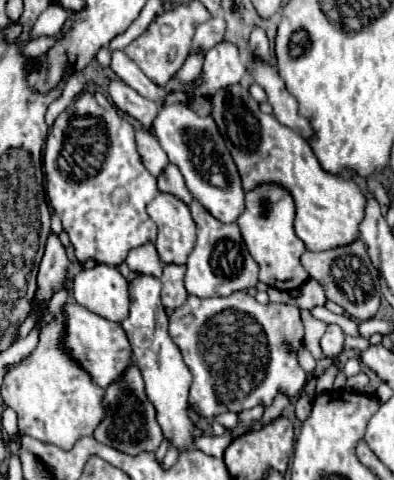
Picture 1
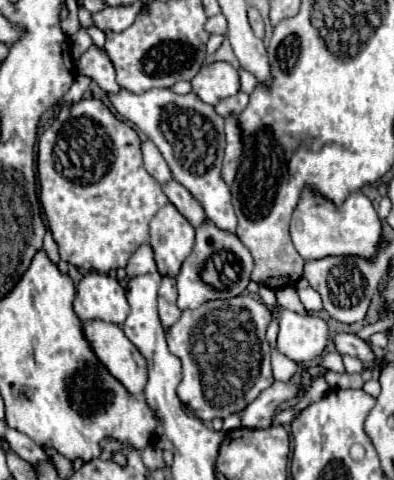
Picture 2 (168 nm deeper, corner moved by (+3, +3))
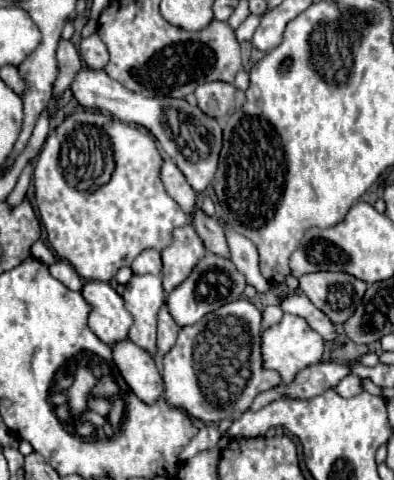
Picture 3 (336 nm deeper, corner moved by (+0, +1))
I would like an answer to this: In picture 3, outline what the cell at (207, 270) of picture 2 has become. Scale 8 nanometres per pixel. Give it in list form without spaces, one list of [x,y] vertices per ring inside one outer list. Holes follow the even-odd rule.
[[[206,253],[206,257],[196,265],[196,269],[192,271],[192,275],[180,285],[176,287],[174,291],[168,293],[168,299],[166,299],[166,307],[170,311],[170,315],[174,317],[174,321],[178,323],[178,327],[186,327],[186,325],[194,325],[198,323],[206,313],[210,311],[216,311],[218,307],[238,299],[242,295],[246,287],[246,279],[242,279],[242,273],[238,273],[238,269],[234,267],[234,263],[230,259],[222,259],[218,255],[210,255]],[[212,273],[224,273],[226,279],[230,281],[230,287],[222,287],[220,283],[210,283],[208,281],[208,275]]]

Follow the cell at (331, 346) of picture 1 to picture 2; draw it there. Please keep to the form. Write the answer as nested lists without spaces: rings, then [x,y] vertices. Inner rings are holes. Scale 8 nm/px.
[[[260,285],[258,294],[264,304],[272,304],[281,313],[277,347],[285,357],[295,363],[307,363],[323,353],[329,343],[329,325],[321,317],[297,315],[283,309],[276,302],[275,290],[265,285]]]

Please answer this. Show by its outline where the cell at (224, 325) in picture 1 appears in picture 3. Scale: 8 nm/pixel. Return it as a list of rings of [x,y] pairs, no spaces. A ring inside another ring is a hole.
[[[238,299],[222,305],[220,309],[202,317],[196,325],[182,327],[176,345],[162,357],[162,377],[164,377],[164,399],[170,407],[186,409],[186,413],[194,419],[202,419],[206,423],[218,423],[222,419],[238,419],[246,409],[250,409],[254,397],[262,391],[268,391],[280,385],[276,371],[266,371],[262,367],[262,351],[260,351],[260,321],[262,313],[248,301]]]

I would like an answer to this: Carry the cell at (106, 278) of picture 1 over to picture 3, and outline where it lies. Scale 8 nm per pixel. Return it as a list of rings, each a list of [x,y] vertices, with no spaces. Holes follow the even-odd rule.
[[[88,281],[82,289],[84,299],[92,305],[88,327],[106,345],[116,345],[128,337],[132,315],[124,307],[124,299],[104,281]]]

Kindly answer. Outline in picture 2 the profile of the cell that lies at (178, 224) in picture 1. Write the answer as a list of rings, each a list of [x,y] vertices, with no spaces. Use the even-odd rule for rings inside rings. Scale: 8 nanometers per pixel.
[[[167,203],[159,209],[159,213],[151,221],[151,247],[155,253],[155,263],[161,275],[177,275],[181,269],[181,263],[191,253],[195,241],[195,229],[193,225],[177,211],[173,203]]]

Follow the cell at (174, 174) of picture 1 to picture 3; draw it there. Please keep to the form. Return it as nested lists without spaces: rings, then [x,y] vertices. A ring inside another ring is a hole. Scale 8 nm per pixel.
[[[200,209],[194,211],[194,221],[192,221],[196,233],[200,235],[200,239],[204,241],[204,247],[218,255],[218,257],[230,257],[230,249],[228,249],[228,241],[224,235],[224,227],[214,219],[214,217],[206,217]]]

